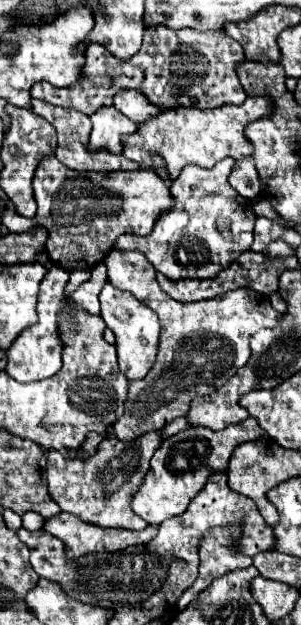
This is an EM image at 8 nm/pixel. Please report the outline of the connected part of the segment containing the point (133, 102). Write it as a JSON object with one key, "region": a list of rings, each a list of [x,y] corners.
{"region":[[[125,89],[117,93],[113,99],[113,105],[117,111],[127,115],[137,125],[143,125],[143,121],[149,121],[151,117],[157,117],[159,113],[165,111],[165,109],[159,109],[159,105],[151,105],[151,101],[147,101],[147,97],[143,97],[143,93],[135,89]]]}

